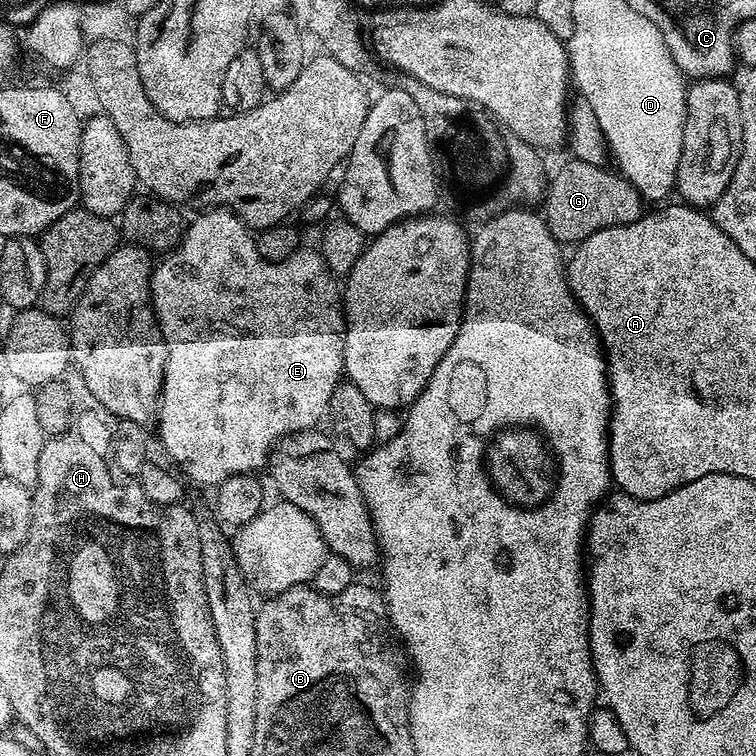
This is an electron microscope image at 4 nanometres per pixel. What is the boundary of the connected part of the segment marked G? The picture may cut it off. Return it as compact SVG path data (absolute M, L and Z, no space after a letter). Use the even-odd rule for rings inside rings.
M571 158L556 172L556 177L551 177L546 188L546 195L542 201L542 215L548 228L552 231L555 240L559 240L561 245L575 246L580 241L590 238L590 234L598 234L598 230L606 230L610 226L626 226L634 222L646 211L646 201L636 187L625 180L619 171L611 167L590 166L590 162L582 162Z

